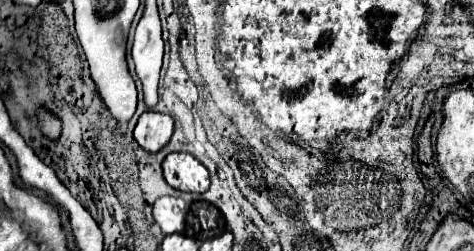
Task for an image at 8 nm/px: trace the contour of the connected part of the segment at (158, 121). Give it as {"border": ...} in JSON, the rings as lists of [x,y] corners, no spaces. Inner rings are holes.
{"border":[[[147,111],[139,117],[135,127],[135,141],[145,151],[161,151],[173,133],[173,119],[163,113]]]}

